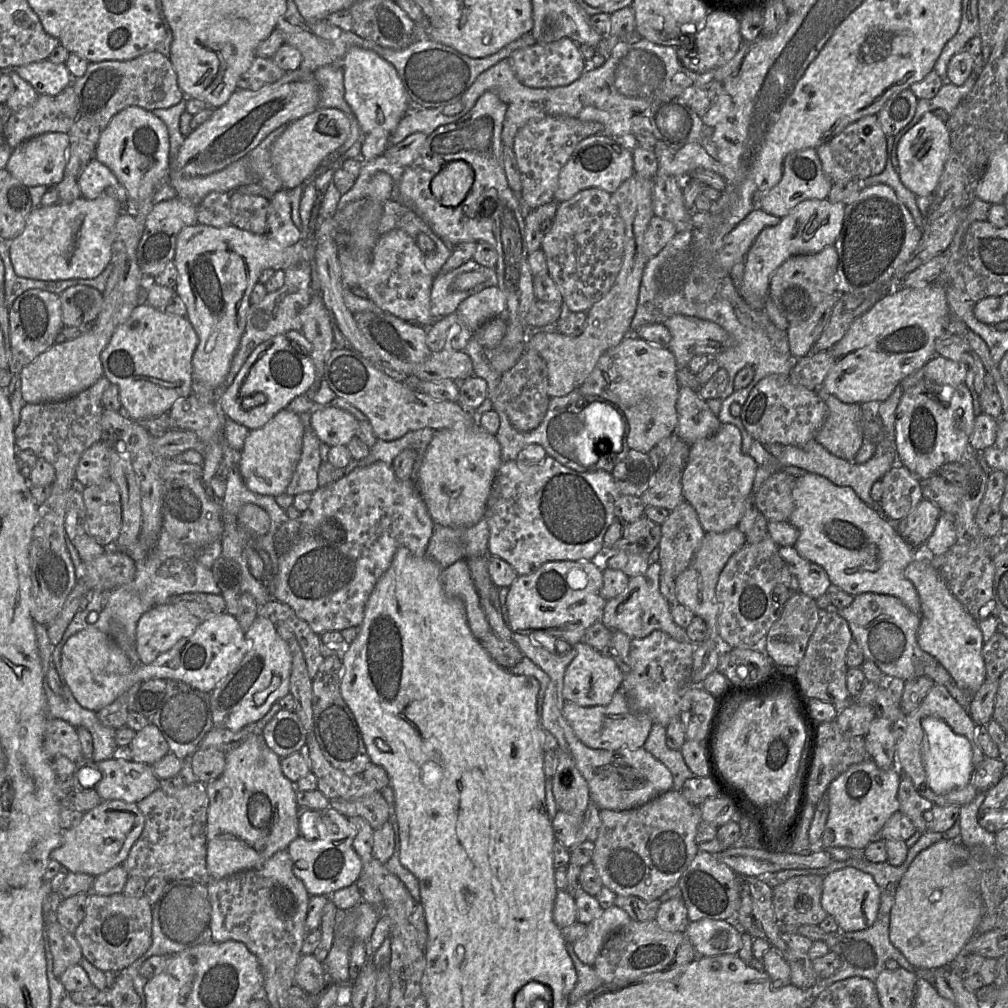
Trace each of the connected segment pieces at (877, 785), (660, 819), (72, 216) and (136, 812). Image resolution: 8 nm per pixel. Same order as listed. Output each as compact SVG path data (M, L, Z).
M869 759L851 765L845 772L834 779L827 789L829 814L822 836L823 847L843 847L863 851L873 841L873 837L881 830L892 814L899 811L898 788L901 773L898 766L882 770L872 759Z
M674 789L638 808L623 811L602 809L591 863L596 868L603 885L615 894L636 896L646 902L651 902L678 884L680 877L699 852L695 836L700 821L699 806L689 803L680 791Z
M107 194L95 199L81 196L69 203L58 202L34 208L23 232L10 244L10 259L15 273L37 280L97 277L114 259L111 232L122 211L120 203Z
M123 800L102 801L92 810L85 812L78 825L64 830L62 844L51 852L50 857L71 873L97 877L123 865L144 827L145 817L136 803Z

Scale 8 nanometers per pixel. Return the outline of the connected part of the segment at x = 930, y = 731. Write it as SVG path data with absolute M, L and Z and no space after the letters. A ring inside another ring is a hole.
M927 717L922 721L923 736L926 741L923 754L923 763L928 773L931 789L936 794L944 794L955 788L965 786L970 781L972 772L972 749L968 739L951 730L941 719ZM934 777L940 781L940 787L935 786Z

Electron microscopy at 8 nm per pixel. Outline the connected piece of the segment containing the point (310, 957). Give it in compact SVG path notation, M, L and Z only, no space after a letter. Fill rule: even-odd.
M302 954L296 966L295 984L310 995L317 995L325 991L328 978L322 962L313 954Z

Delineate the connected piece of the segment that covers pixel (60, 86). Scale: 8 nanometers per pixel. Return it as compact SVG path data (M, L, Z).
M43 60L17 67L14 70L34 88L38 95L57 95L72 82L65 63Z

